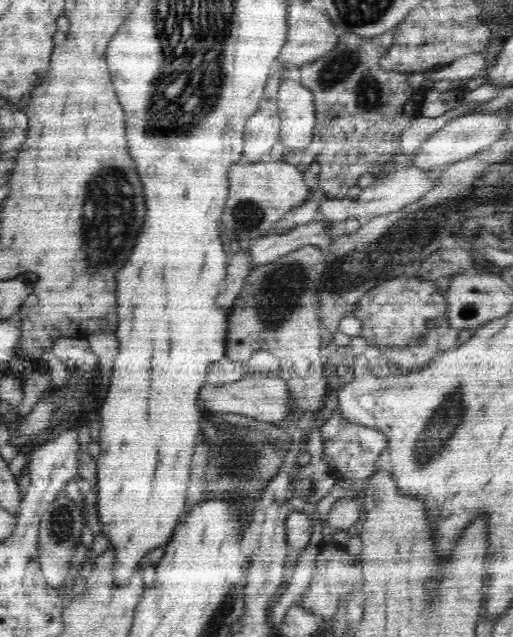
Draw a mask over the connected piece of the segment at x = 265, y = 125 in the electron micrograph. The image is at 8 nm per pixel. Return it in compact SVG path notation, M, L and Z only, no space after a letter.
M275 69L266 82L262 100L258 104L258 110L246 120L244 126L244 146L241 154L241 162L260 162L264 154L268 154L276 138L280 134L280 119L278 114L278 88L286 79L288 72Z

